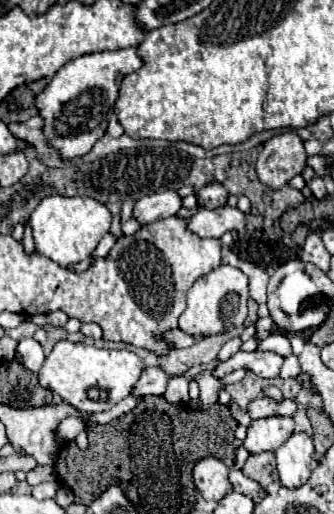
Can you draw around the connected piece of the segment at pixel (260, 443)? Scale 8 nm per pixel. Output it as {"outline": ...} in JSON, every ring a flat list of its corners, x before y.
{"outline":[[272,416,272,418,258,418,252,420,248,426,248,436,244,440,244,448,250,454,258,452,268,452,276,450,288,436,294,432,294,420,284,418,284,416]]}

